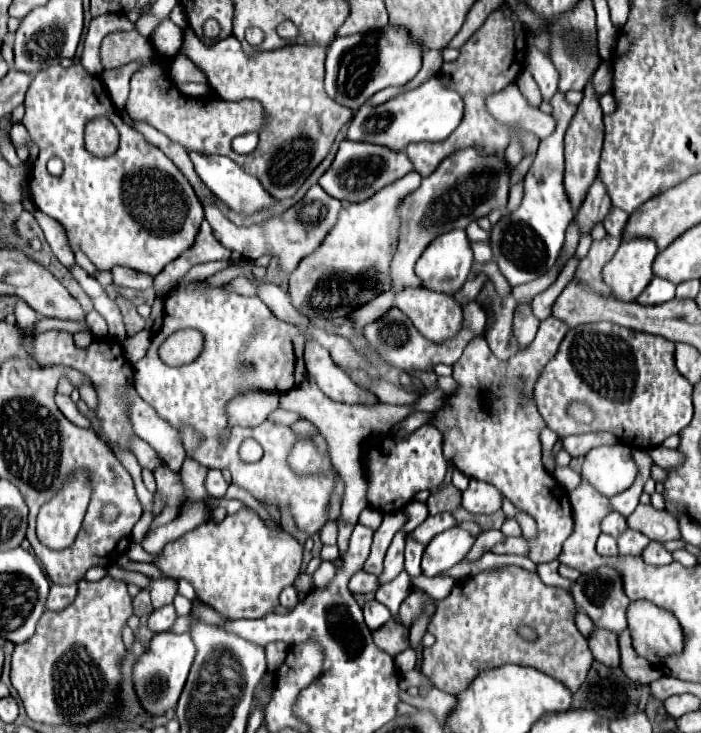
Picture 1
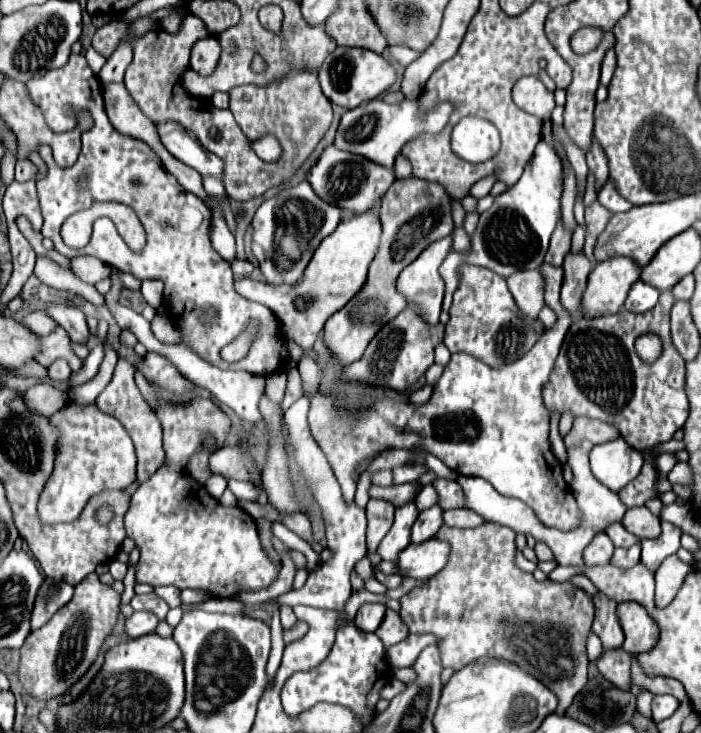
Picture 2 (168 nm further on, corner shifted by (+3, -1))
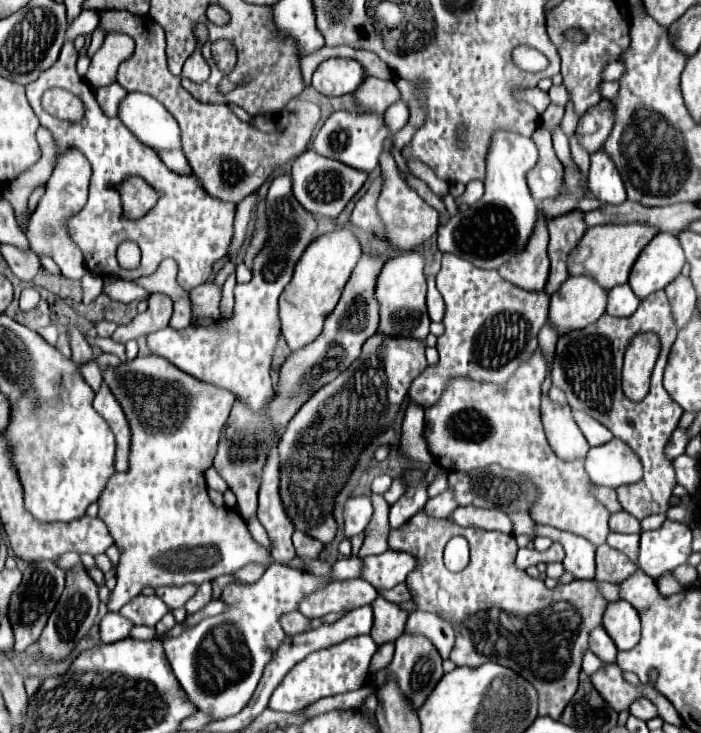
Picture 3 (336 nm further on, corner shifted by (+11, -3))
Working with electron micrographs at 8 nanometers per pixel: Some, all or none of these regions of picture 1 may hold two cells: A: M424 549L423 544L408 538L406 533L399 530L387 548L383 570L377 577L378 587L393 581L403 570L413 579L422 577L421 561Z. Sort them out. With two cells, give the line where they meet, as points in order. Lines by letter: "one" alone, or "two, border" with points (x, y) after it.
A: two, border (407, 537), (403, 549), (404, 569)

